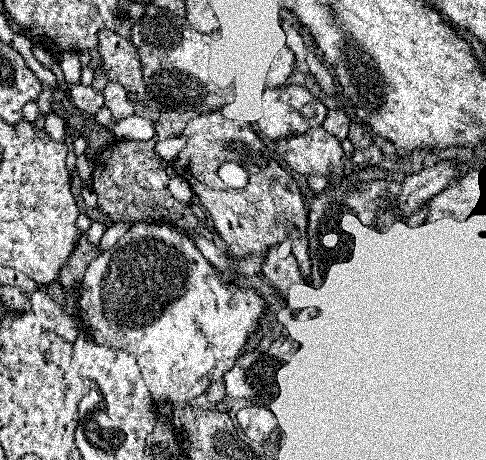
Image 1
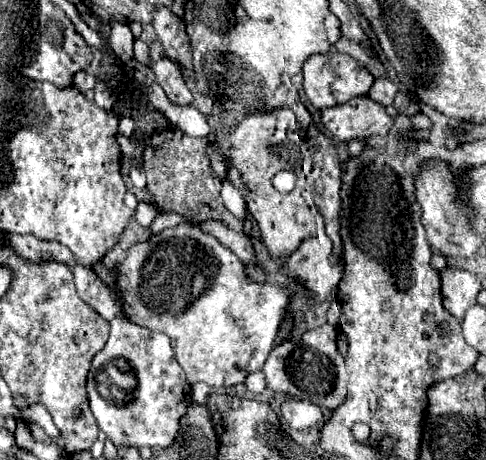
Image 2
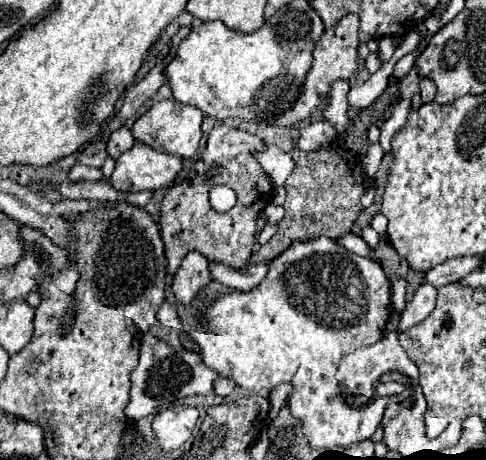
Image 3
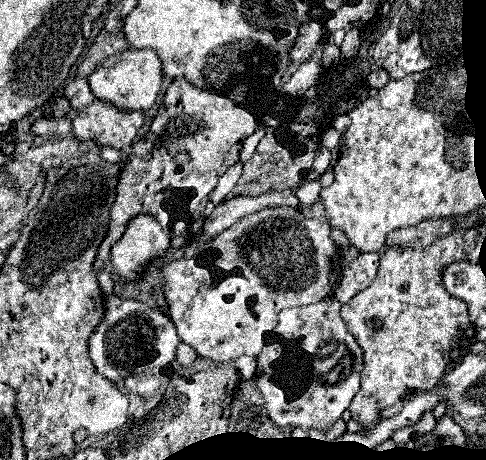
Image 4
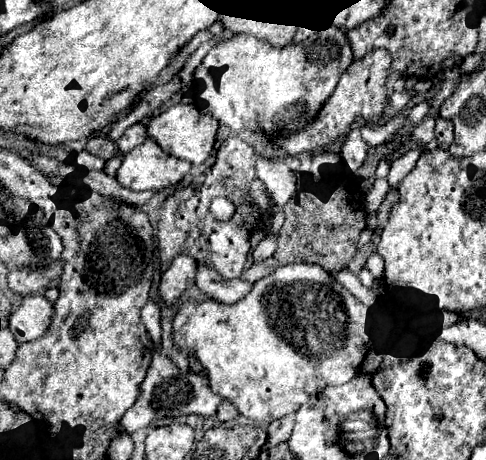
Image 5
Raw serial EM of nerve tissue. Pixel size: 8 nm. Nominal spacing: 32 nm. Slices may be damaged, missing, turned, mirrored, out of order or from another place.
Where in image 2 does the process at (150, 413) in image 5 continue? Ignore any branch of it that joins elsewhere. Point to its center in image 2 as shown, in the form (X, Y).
(310, 369)

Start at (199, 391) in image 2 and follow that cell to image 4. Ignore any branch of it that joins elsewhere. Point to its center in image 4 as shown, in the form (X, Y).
(245, 366)

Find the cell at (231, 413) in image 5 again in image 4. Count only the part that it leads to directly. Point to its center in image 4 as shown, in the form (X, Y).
(185, 355)

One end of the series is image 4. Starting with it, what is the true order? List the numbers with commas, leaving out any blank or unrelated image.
4, 2, 1, 3, 5

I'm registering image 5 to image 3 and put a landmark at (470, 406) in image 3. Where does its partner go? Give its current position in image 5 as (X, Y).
(432, 457)

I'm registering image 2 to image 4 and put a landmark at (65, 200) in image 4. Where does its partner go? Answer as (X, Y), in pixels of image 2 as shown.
(387, 193)

